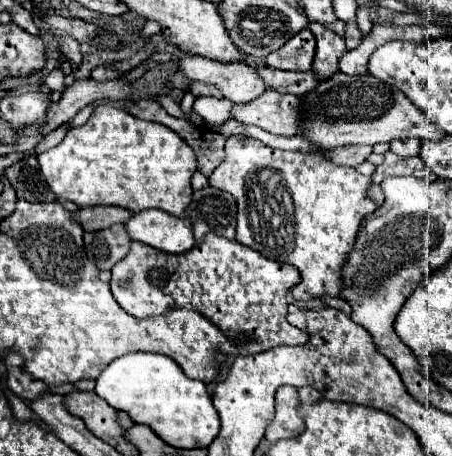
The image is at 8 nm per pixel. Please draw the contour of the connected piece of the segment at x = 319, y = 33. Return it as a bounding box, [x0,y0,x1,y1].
[309,23,347,81]

